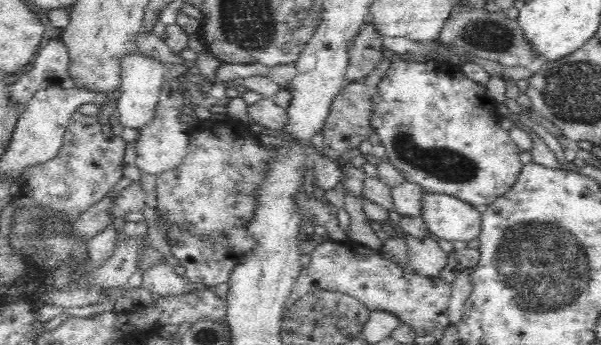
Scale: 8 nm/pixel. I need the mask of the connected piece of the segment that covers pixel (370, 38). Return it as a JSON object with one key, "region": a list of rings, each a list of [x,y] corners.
{"region":[[[370,21],[353,37],[346,69],[346,79],[349,82],[369,77],[369,73],[383,61],[386,51],[382,46],[382,38]]]}

